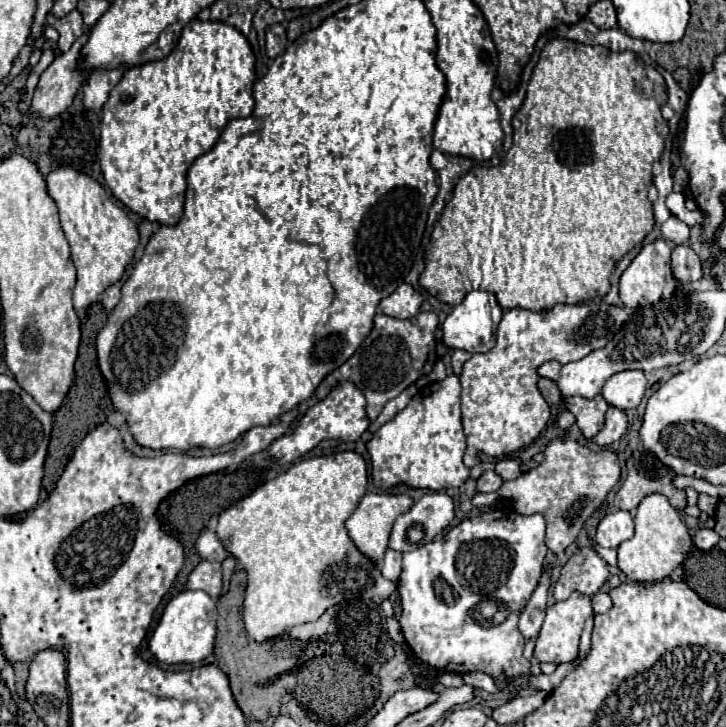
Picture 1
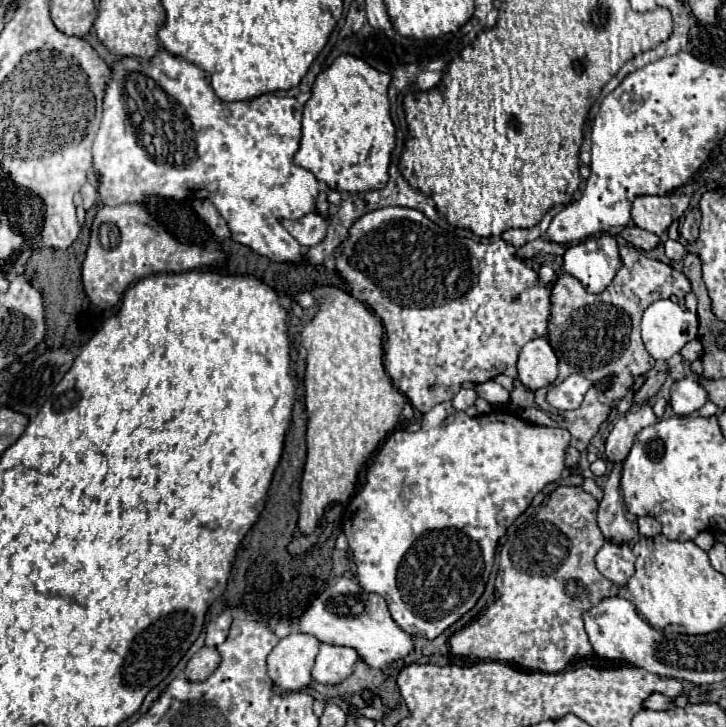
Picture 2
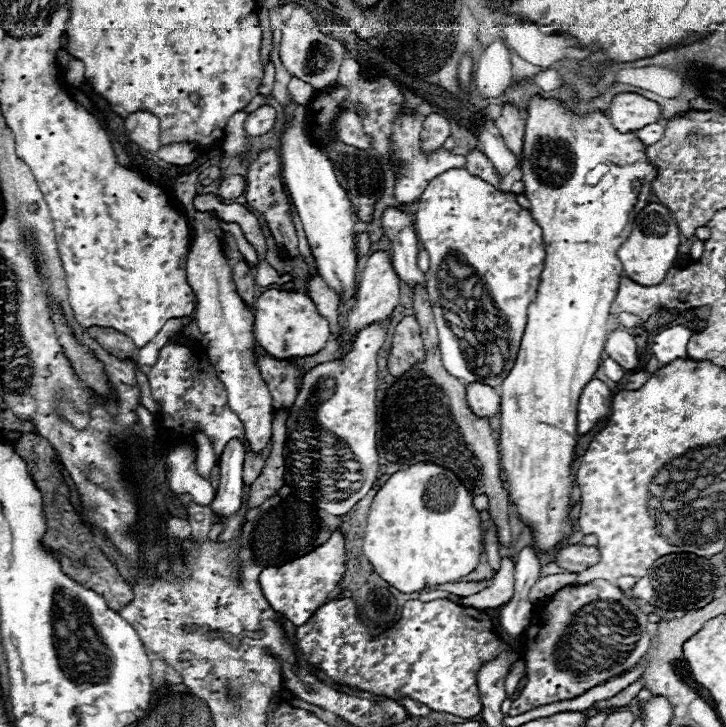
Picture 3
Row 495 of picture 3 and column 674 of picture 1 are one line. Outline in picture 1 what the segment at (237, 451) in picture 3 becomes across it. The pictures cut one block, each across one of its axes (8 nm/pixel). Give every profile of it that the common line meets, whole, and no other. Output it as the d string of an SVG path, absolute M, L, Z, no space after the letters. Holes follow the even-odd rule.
M670 216L662 224L662 238L668 242L684 244L684 242L688 242L688 236L690 236L690 228L682 220L678 220L676 216Z

